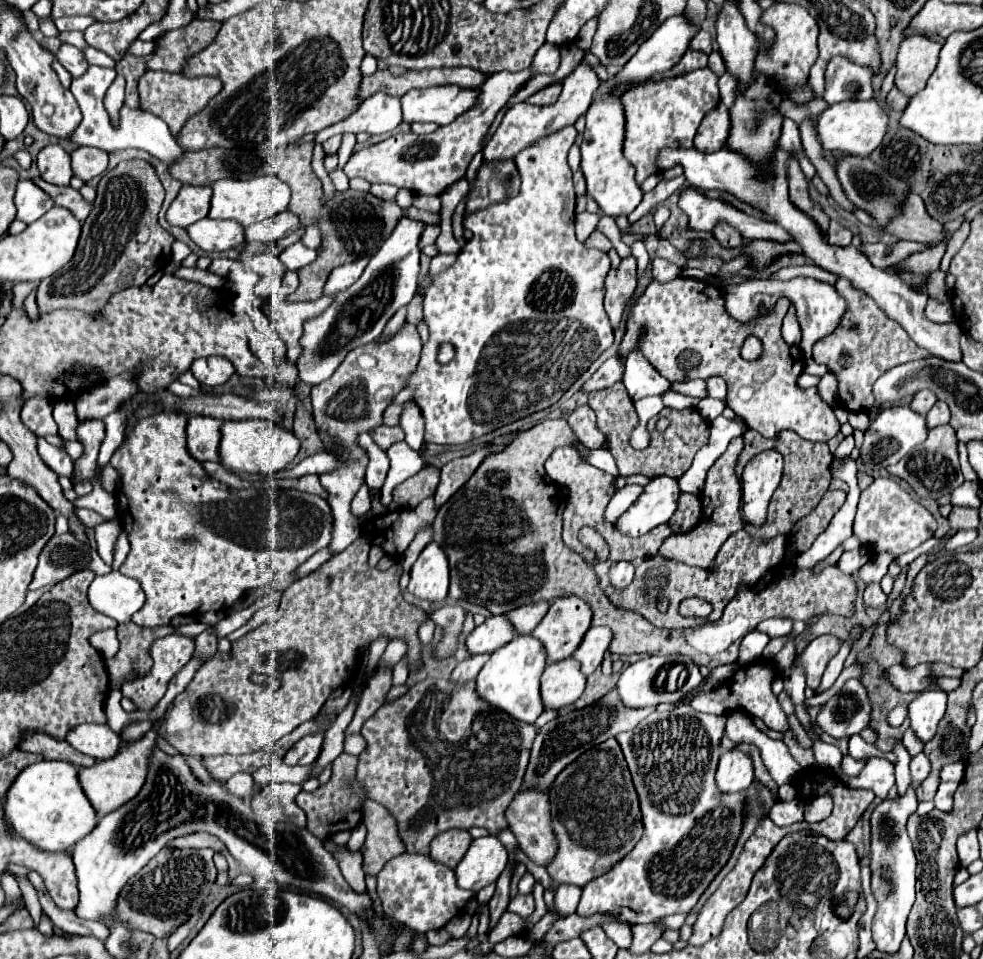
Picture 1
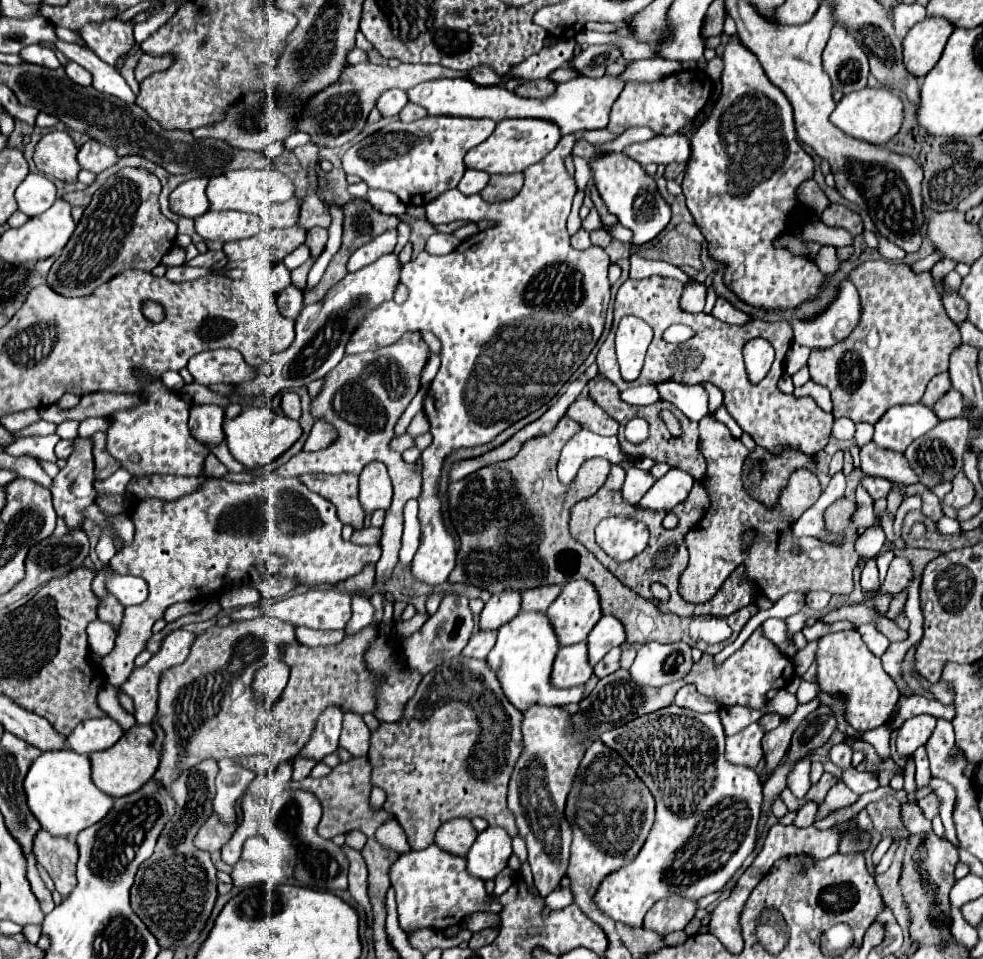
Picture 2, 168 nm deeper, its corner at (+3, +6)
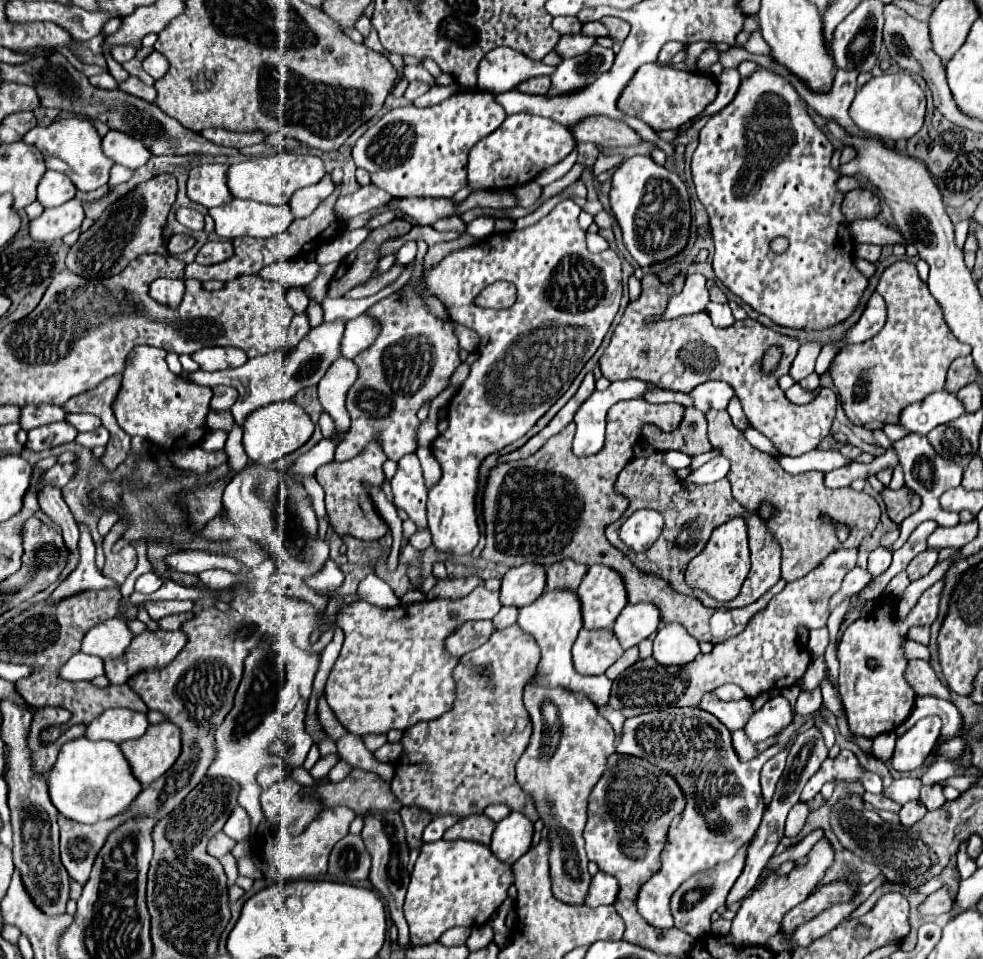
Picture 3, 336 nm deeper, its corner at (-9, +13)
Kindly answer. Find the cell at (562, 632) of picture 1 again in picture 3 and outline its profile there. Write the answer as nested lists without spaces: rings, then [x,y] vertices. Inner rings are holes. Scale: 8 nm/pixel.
[[[605,565],[589,567],[577,589],[577,597],[581,601],[585,629],[611,627],[615,617],[627,605],[625,585],[619,573]]]

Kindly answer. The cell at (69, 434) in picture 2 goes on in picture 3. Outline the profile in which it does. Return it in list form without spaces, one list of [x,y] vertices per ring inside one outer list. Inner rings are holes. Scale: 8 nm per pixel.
[[[63,421],[63,423],[53,423],[53,425],[43,425],[39,429],[33,429],[29,431],[29,441],[25,447],[33,449],[33,451],[47,451],[47,449],[53,449],[57,445],[63,445],[63,443],[69,443],[77,437],[77,429]]]

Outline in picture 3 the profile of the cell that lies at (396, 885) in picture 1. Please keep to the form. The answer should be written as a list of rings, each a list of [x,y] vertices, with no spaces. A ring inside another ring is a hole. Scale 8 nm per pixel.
[[[463,839],[423,843],[403,907],[411,931],[411,943],[435,943],[443,931],[457,925],[483,925],[503,903],[511,883],[511,867],[497,861],[487,845]]]

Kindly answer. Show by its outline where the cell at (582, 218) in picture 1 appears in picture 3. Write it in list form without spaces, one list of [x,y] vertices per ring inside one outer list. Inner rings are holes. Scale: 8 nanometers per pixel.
[[[587,233],[587,247],[591,253],[601,253],[609,247],[609,243],[599,233]]]

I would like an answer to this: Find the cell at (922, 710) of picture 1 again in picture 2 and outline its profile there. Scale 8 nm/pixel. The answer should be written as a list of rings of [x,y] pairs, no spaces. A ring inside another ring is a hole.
[[[921,714],[921,716],[913,716],[907,722],[903,722],[903,726],[897,730],[897,752],[903,758],[913,756],[913,752],[923,746],[933,728],[935,728],[935,716],[929,714]]]

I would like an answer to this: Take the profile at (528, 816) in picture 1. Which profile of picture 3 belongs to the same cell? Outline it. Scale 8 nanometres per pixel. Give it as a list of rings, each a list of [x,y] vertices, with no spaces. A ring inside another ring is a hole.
[[[527,685],[525,709],[533,721],[533,735],[517,761],[517,783],[533,799],[539,819],[547,829],[553,895],[573,905],[583,903],[591,881],[583,847],[587,795],[603,775],[607,757],[615,751],[615,731],[583,693]]]

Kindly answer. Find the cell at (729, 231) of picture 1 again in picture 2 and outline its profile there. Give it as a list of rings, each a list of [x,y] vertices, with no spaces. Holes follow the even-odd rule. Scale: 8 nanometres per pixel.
[[[731,36],[723,60],[723,92],[711,108],[711,116],[707,116],[691,136],[691,160],[687,160],[681,188],[697,228],[705,236],[709,256],[725,266],[723,284],[753,308],[795,310],[803,302],[819,296],[827,276],[819,272],[813,260],[797,256],[787,248],[775,248],[773,242],[787,230],[813,222],[813,212],[797,198],[797,188],[813,178],[813,158],[797,140],[793,108],[787,96],[767,80],[759,60],[739,44],[737,36]]]

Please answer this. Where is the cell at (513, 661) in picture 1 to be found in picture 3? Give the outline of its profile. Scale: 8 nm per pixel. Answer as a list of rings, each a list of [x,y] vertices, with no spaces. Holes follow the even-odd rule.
[[[575,591],[543,593],[537,601],[519,609],[517,625],[525,633],[529,633],[541,649],[541,661],[537,665],[537,671],[535,671],[531,683],[535,683],[539,687],[561,687],[567,691],[585,693],[595,705],[607,703],[607,697],[611,691],[611,681],[607,677],[583,677],[583,675],[575,673],[573,663],[571,663],[571,645],[577,639],[579,629],[583,627],[581,613],[579,613],[579,599],[575,597]]]

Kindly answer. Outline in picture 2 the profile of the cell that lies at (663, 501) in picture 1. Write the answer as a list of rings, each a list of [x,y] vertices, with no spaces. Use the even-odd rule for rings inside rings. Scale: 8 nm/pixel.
[[[673,468],[651,486],[637,506],[651,510],[671,510],[687,498],[693,482],[695,478],[689,472]]]

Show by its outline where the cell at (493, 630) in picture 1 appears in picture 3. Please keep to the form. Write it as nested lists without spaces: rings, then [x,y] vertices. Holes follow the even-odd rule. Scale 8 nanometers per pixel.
[[[521,565],[509,569],[503,577],[499,601],[503,607],[525,607],[545,589],[545,569],[541,565]]]

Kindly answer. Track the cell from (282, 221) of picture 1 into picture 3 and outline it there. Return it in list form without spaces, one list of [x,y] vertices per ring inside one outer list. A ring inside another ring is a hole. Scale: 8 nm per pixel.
[[[325,175],[319,183],[315,185],[309,185],[307,189],[299,189],[293,193],[291,201],[289,201],[289,207],[291,207],[291,213],[295,219],[301,219],[301,217],[309,217],[317,205],[329,197],[335,189],[335,183],[331,181],[331,175]]]

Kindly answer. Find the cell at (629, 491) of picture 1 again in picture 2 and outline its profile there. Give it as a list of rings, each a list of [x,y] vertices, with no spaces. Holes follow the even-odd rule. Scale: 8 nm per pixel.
[[[629,468],[627,470],[627,478],[625,478],[625,484],[623,484],[623,498],[625,502],[629,504],[637,504],[643,494],[647,494],[647,490],[655,484],[655,478],[651,472],[645,472],[645,470],[639,470],[639,468]]]

